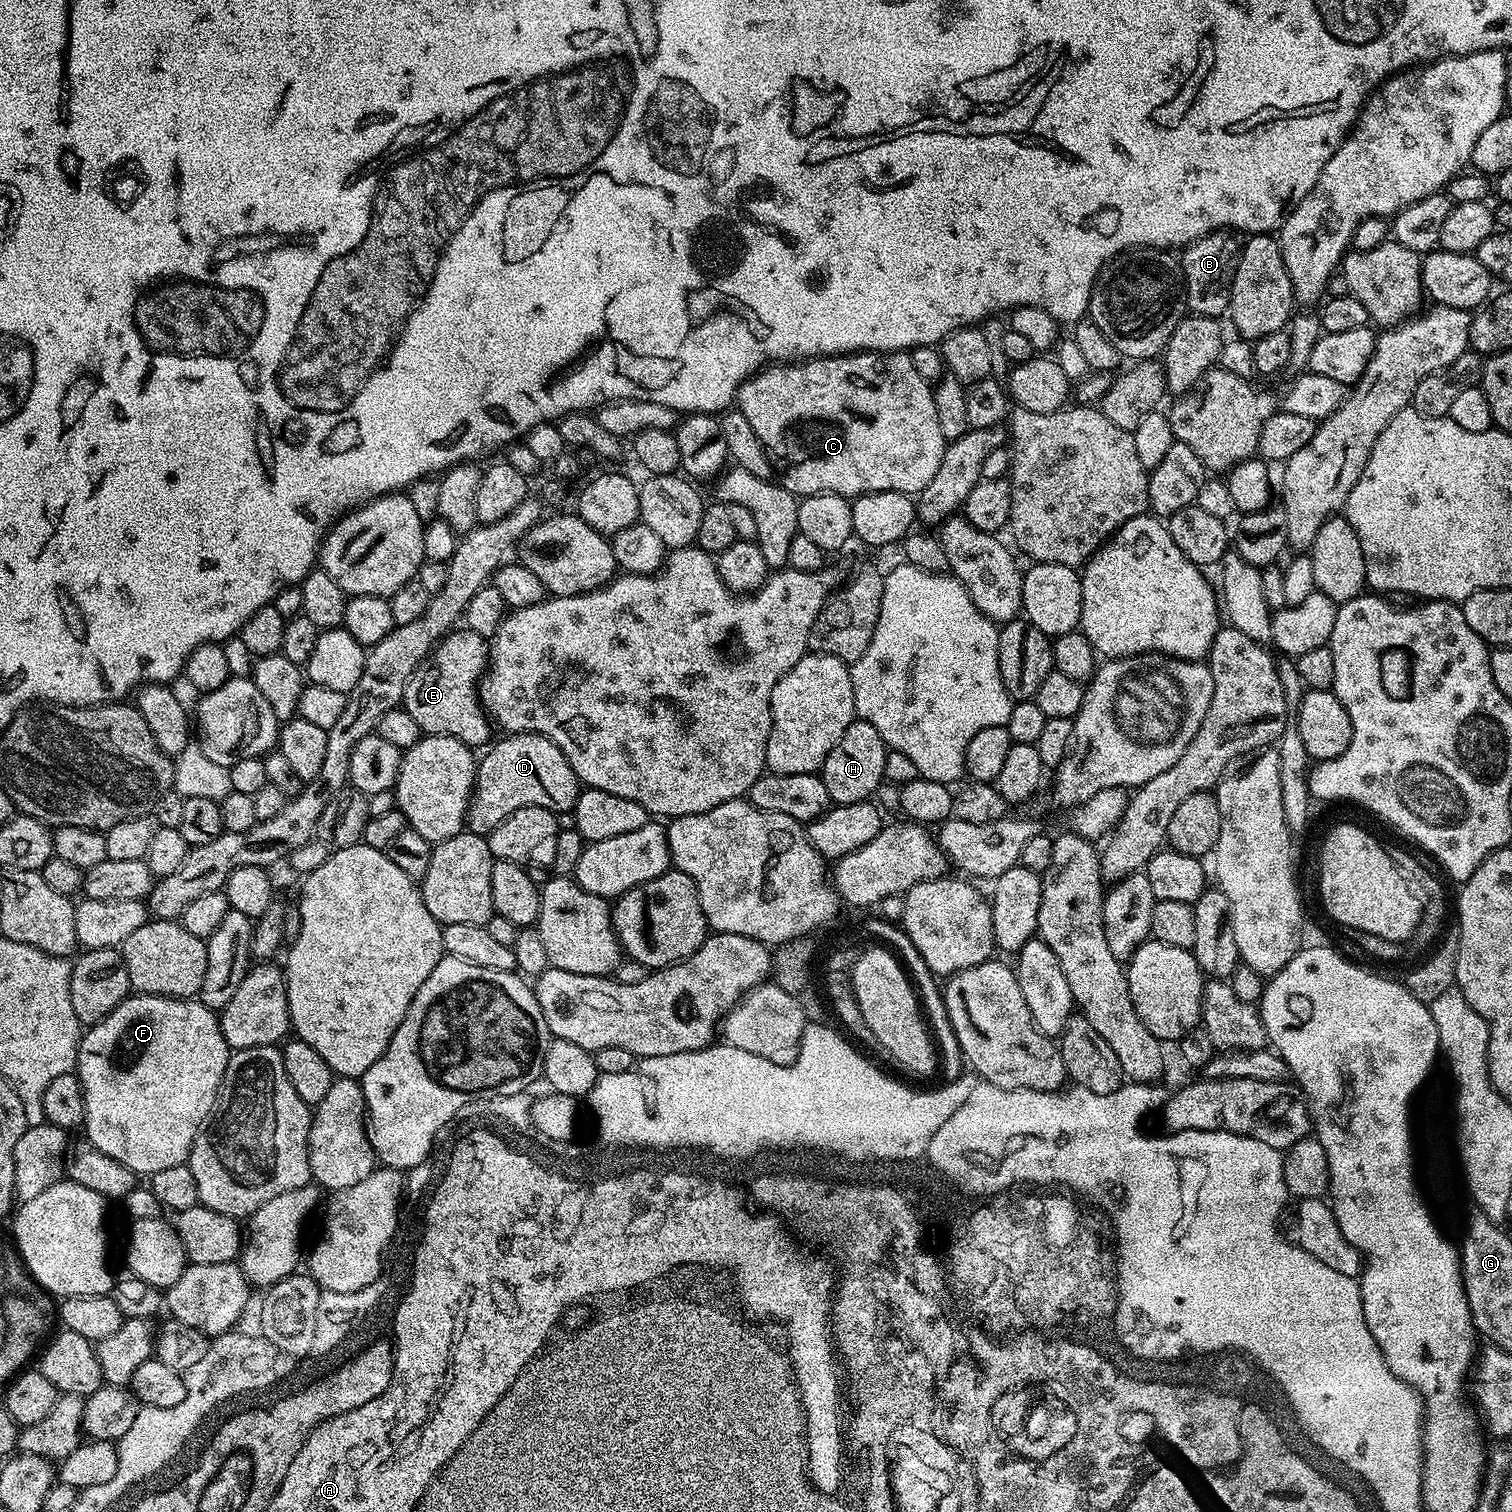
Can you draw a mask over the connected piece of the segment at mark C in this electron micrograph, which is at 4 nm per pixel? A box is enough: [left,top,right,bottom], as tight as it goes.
[735,350,946,498]

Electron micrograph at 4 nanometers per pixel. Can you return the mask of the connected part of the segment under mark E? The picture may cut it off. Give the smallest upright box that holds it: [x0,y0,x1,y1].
[402,626,490,749]

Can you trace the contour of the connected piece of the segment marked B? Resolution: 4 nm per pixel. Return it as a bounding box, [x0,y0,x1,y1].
[1178,230,1241,318]

